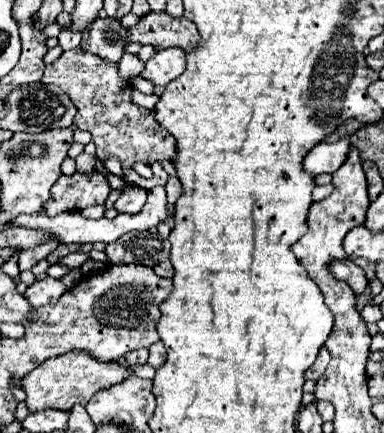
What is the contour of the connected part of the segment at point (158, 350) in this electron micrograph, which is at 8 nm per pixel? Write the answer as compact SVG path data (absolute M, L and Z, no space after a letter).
M159 340L159 342L155 342L151 348L149 348L149 360L147 360L147 364L149 366L161 366L165 362L165 346L163 346L163 342Z

